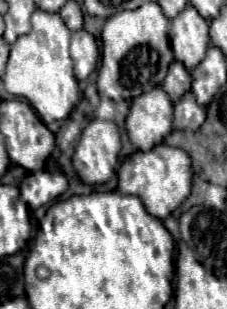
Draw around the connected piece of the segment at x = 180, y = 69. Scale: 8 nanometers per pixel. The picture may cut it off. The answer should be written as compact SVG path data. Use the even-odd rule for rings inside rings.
M173 61L169 65L169 73L163 81L163 89L171 97L171 101L179 101L183 93L191 89L191 75L179 61Z

